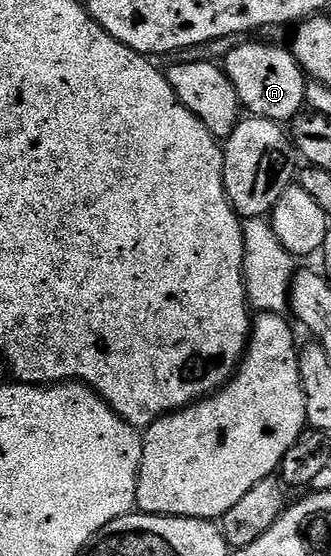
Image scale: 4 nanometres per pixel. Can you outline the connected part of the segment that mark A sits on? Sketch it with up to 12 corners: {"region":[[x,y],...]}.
{"region":[[249,42],[223,61],[254,118],[292,123],[307,75],[292,49]]}

